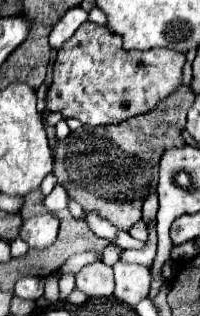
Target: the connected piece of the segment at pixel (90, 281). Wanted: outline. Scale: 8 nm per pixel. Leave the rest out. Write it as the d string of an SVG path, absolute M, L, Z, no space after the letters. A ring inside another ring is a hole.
M104 262L86 264L86 266L76 274L76 288L78 288L80 292L84 292L86 296L94 296L94 298L112 296L112 290L114 290L112 268L106 266Z

